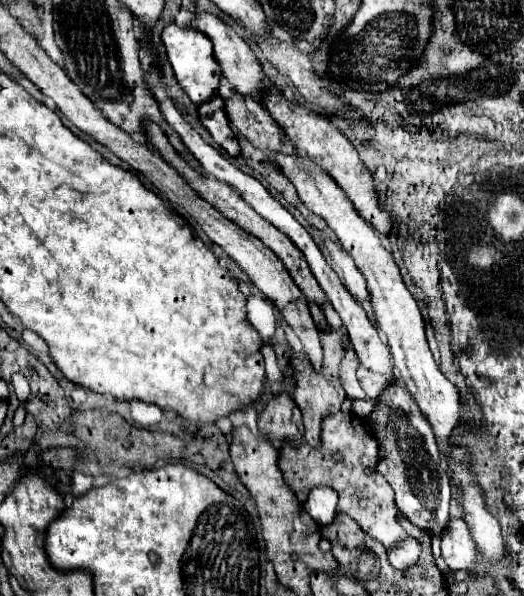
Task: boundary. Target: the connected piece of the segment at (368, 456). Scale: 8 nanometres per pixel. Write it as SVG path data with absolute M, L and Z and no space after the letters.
M337 412L333 416L323 418L323 434L321 448L311 448L309 444L301 444L299 450L291 444L283 444L279 456L279 468L283 472L285 482L293 488L297 500L307 500L309 492L315 486L329 486L339 494L335 516L347 514L351 516L365 534L379 540L393 550L397 540L405 542L405 532L397 528L397 506L393 500L393 488L389 482L375 470L377 466L377 442L371 438L367 424L355 414Z

